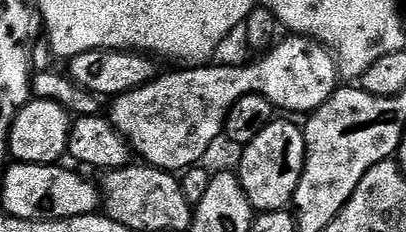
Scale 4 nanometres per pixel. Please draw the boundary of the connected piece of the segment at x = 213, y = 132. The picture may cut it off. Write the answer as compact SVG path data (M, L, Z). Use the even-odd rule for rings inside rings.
M286 36L277 46L273 46L271 50L265 51L264 56L258 58L255 62L250 62L247 66L210 66L214 64L198 64L193 68L178 68L175 74L163 73L161 76L154 78L148 84L144 84L140 88L136 88L127 94L119 94L117 98L113 99L108 106L108 119L111 125L114 126L116 132L129 142L130 149L137 155L145 165L155 166L157 170L169 170L171 172L179 172L178 170L186 170L189 166L194 166L203 161L205 153L208 152L209 145L212 144L217 137L224 134L224 127L226 125L226 117L232 108L232 104L236 104L236 100L240 100L249 94L262 94L275 108L279 111L287 110L287 115L298 116L294 114L302 114L301 116L309 116L334 95L335 90L340 86L340 75L338 72L338 63L333 54L322 45L321 42L315 42L313 38L303 38L301 36Z

